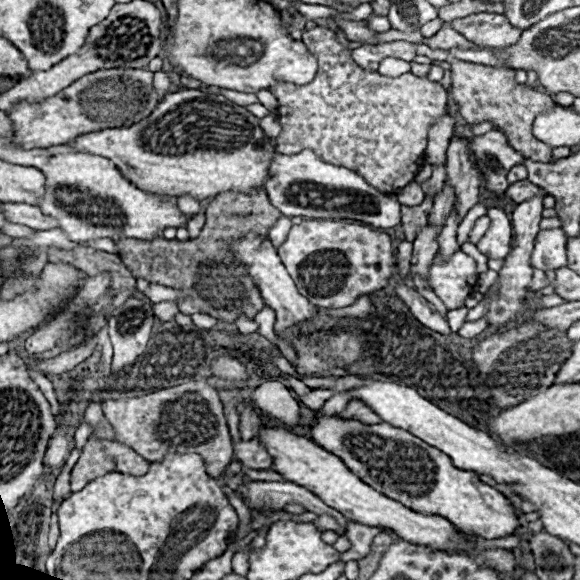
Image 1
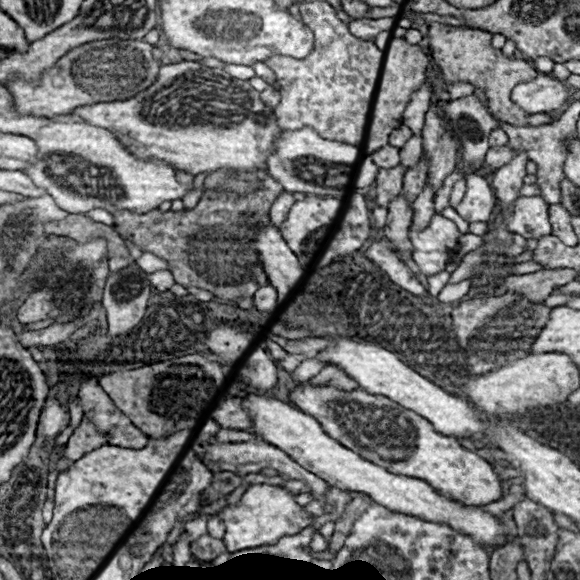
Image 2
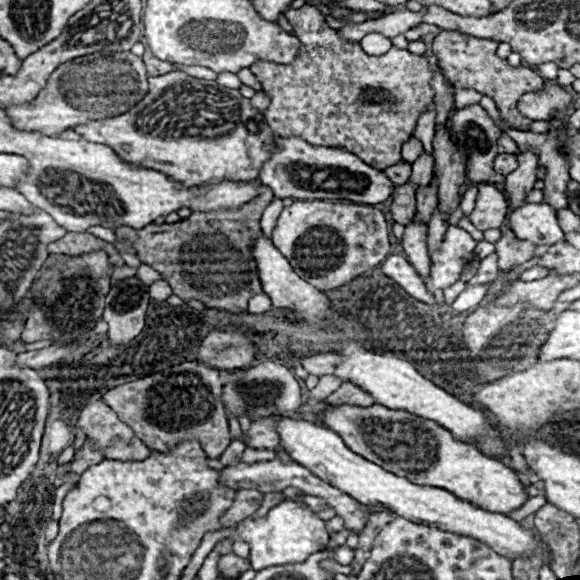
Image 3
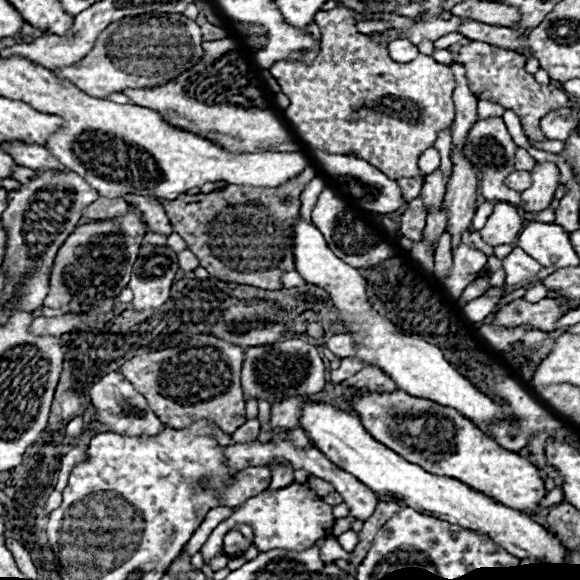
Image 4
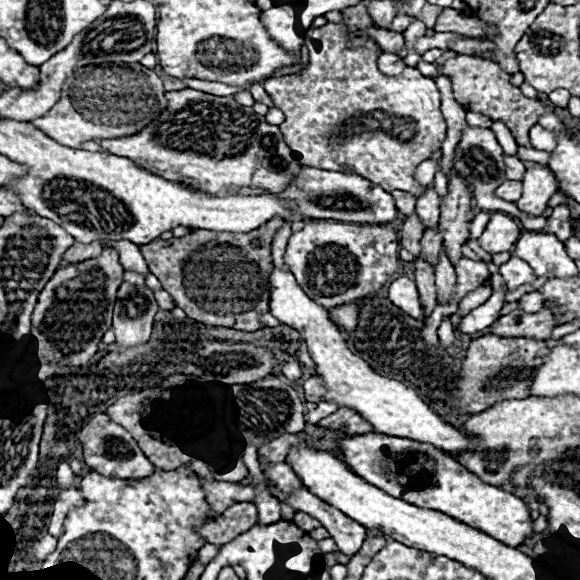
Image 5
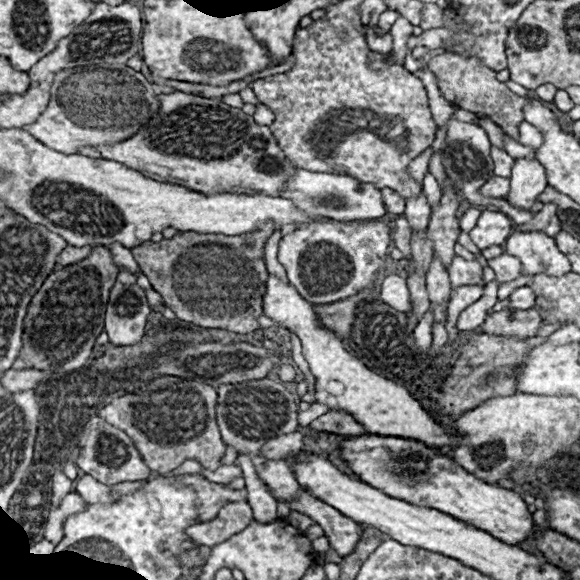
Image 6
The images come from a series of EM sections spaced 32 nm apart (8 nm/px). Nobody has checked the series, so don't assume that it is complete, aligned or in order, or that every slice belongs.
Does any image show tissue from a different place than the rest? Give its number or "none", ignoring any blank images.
none

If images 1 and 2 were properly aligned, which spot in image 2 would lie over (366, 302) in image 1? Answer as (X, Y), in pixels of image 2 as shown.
(340, 264)

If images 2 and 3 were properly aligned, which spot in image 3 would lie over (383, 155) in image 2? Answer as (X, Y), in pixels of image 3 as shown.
(397, 170)

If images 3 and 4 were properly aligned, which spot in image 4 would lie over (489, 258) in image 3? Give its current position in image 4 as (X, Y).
(496, 275)

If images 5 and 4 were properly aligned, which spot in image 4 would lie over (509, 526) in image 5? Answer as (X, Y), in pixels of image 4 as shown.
(525, 495)

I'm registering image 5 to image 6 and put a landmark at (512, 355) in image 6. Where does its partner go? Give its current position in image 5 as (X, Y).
(519, 359)

